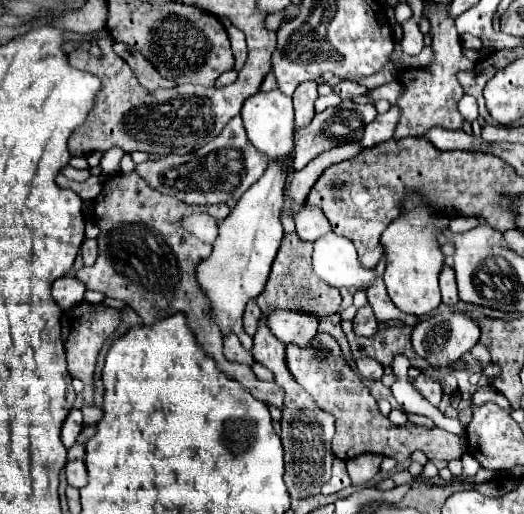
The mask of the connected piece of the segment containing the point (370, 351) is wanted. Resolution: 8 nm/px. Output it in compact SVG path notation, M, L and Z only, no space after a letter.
M342 321L341 328L346 334L355 360L359 360L359 358L375 358L383 366L391 368L393 358L397 354L403 354L403 356L409 358L413 368L417 368L423 374L431 376L435 382L441 382L443 376L453 374L457 370L459 372L467 370L465 360L457 360L455 364L443 366L443 368L435 368L435 366L427 364L425 358L417 356L413 346L411 346L411 332L413 332L411 326L389 326L389 328L383 328L383 330L379 330L379 334L369 336L369 338L367 336L357 336L350 321Z

